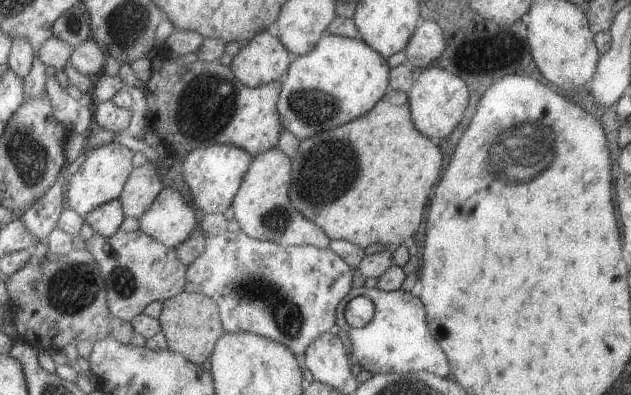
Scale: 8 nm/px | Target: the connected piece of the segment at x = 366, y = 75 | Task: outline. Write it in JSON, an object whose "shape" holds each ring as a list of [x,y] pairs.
{"shape":[[[324,33],[310,53],[295,56],[282,79],[282,93],[277,103],[282,127],[301,140],[348,123],[370,111],[382,99],[388,82],[386,58],[360,37]]]}

